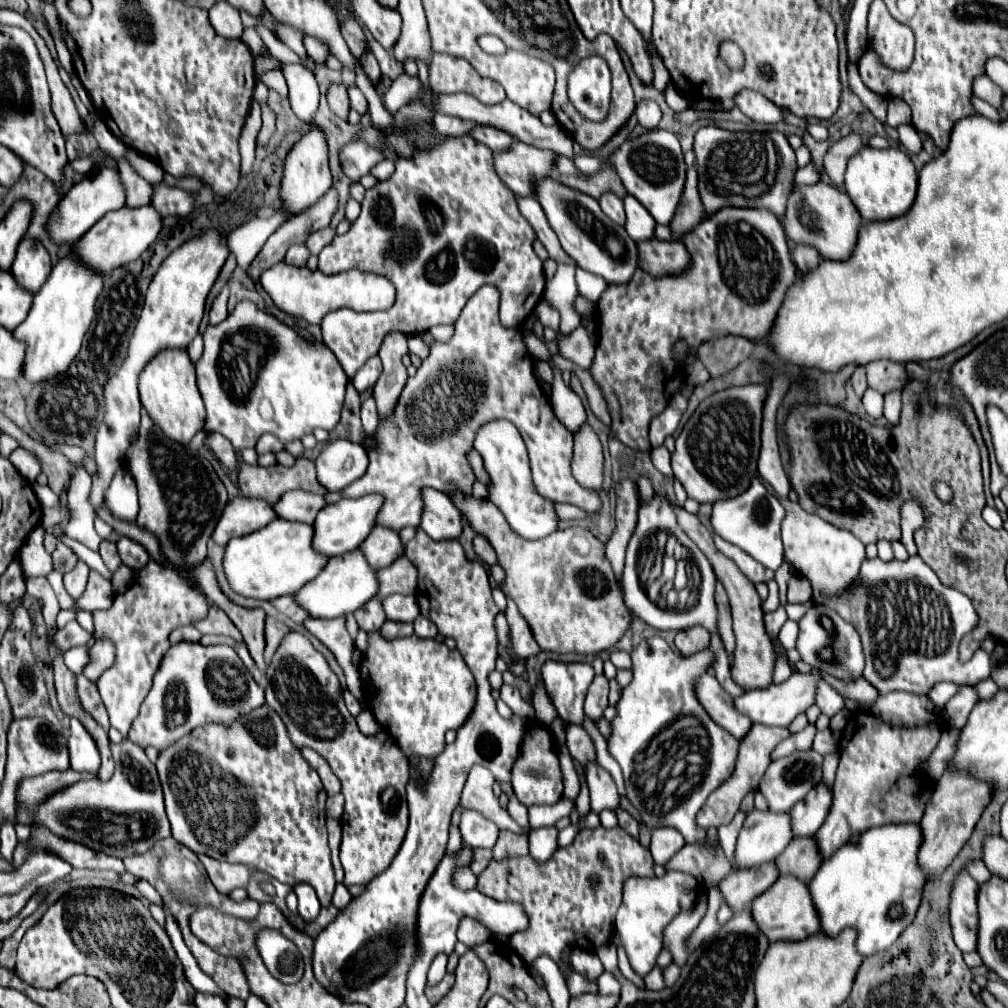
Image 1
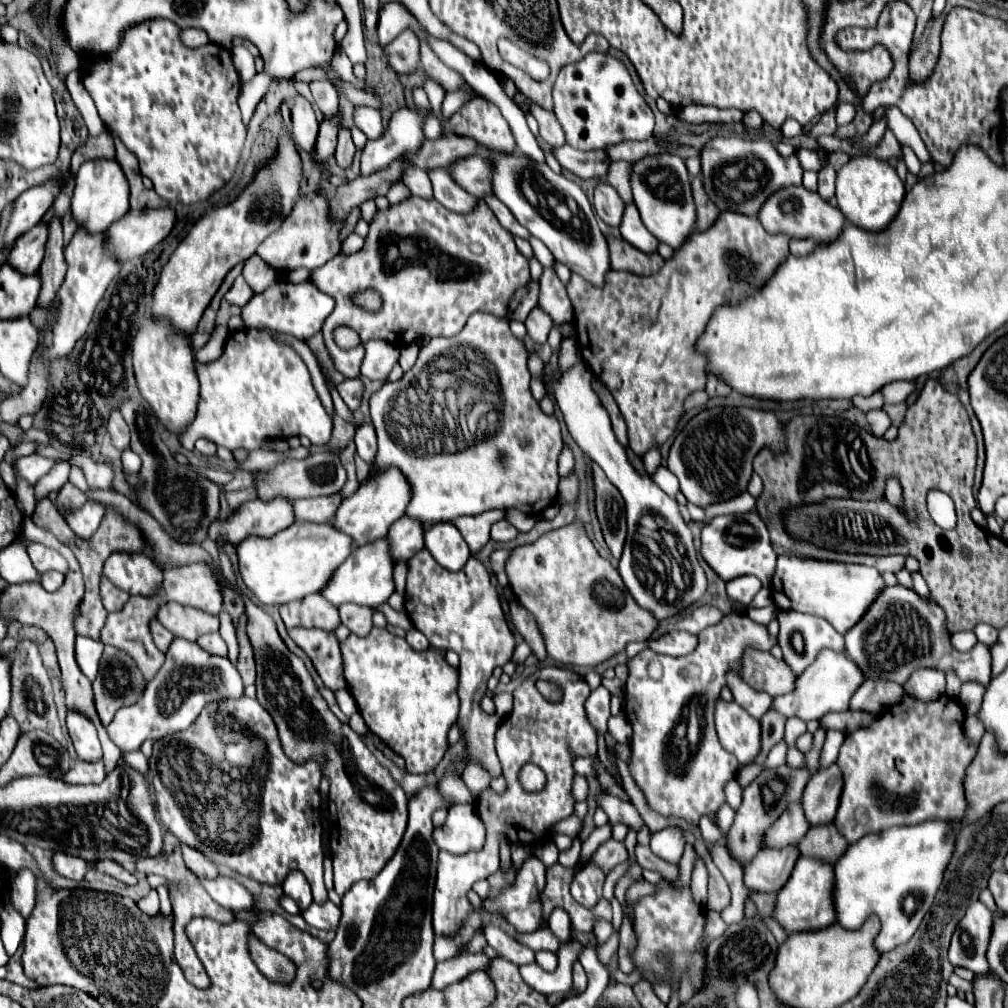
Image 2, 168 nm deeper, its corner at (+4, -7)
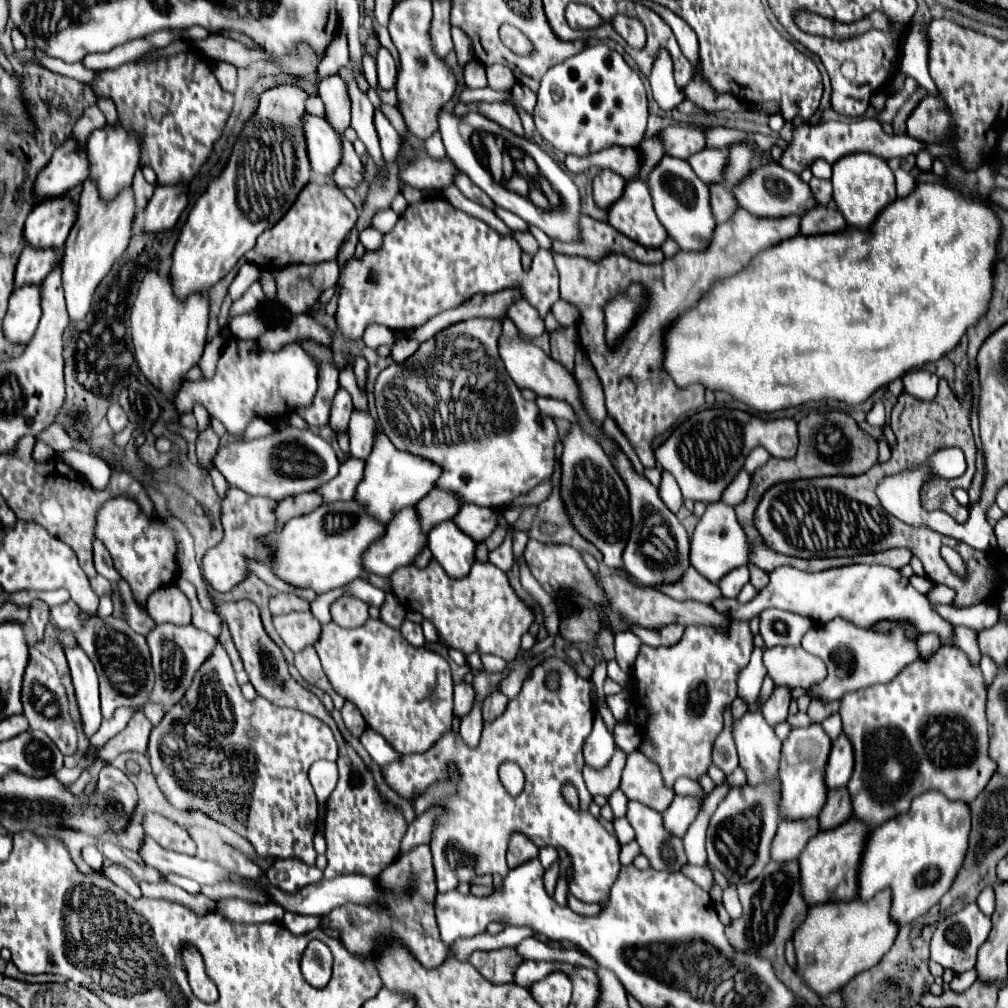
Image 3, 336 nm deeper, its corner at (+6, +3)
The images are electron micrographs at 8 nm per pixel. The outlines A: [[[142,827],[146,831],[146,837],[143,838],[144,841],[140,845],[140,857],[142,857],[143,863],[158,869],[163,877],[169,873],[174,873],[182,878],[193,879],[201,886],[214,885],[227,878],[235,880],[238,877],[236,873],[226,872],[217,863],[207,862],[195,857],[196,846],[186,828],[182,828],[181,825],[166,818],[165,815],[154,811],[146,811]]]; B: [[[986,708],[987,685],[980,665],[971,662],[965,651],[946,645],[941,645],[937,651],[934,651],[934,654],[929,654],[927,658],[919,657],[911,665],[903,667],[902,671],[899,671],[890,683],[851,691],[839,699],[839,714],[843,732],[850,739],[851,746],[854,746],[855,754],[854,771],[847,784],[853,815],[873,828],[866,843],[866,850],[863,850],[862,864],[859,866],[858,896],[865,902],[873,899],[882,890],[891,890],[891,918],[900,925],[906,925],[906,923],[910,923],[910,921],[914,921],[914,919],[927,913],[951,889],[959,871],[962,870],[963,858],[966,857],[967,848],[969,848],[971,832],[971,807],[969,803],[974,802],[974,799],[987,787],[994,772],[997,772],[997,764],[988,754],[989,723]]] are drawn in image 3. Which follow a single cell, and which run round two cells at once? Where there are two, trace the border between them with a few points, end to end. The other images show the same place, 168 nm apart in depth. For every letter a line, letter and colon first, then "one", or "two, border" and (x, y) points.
A: two, border (145, 835), (147, 834), (167, 849), (194, 856)
B: two, border (968, 803), (952, 800), (935, 789), (927, 790), (918, 795), (904, 813), (873, 828)

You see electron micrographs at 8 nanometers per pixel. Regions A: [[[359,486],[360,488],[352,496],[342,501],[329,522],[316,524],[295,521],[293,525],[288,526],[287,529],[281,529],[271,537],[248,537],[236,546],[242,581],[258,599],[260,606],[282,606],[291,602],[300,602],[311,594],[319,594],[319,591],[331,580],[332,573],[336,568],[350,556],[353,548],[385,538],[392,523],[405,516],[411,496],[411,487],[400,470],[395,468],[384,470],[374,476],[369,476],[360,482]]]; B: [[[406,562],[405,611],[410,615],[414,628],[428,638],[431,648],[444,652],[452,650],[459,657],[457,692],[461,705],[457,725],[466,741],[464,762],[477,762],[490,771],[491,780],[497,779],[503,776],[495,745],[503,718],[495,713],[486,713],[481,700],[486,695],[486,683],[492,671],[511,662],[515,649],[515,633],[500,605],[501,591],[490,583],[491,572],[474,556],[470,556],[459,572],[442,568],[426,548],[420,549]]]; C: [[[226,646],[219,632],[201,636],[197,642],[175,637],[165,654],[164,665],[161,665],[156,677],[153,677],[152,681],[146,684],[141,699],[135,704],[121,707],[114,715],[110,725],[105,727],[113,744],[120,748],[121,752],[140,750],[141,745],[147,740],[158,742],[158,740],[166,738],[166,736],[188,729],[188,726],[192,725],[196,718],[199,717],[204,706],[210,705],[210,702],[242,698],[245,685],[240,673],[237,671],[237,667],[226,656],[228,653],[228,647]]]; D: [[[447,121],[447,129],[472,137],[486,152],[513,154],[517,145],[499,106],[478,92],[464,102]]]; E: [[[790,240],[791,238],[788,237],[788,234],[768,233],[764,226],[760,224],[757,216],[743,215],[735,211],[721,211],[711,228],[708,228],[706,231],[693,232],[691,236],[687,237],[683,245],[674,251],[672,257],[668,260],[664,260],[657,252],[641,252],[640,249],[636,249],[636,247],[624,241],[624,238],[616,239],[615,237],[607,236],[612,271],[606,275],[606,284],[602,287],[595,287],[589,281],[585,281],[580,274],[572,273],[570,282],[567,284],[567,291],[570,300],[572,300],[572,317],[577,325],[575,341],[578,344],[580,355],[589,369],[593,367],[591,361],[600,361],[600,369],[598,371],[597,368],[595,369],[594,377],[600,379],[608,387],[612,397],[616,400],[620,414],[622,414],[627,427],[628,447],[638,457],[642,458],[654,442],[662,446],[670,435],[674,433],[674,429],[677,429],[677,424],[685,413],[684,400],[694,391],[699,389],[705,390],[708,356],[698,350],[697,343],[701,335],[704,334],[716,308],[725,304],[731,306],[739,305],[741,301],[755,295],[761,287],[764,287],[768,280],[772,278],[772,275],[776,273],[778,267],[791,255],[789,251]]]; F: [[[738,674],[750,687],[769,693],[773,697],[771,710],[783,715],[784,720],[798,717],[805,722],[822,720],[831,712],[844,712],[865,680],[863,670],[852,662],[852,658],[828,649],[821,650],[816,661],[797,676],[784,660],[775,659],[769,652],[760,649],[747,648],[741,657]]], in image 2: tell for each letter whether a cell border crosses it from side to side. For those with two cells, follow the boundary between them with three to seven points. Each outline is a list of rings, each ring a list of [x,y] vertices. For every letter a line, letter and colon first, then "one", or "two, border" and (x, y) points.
A: two, border (329, 521), (334, 527), (350, 538), (353, 547)
B: one
C: two, border (197, 641), (205, 650), (225, 656)
D: one
E: two, border (665, 260), (656, 272), (648, 275), (638, 275), (626, 270), (612, 270)
F: two, border (797, 676), (794, 679), (794, 688), (792, 690), (773, 698)

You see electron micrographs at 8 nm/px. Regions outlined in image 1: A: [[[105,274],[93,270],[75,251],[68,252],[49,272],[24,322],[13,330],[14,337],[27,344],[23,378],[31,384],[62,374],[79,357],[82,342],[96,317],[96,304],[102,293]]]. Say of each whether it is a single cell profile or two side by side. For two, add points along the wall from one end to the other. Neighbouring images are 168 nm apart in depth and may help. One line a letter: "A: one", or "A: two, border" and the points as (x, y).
A: one

